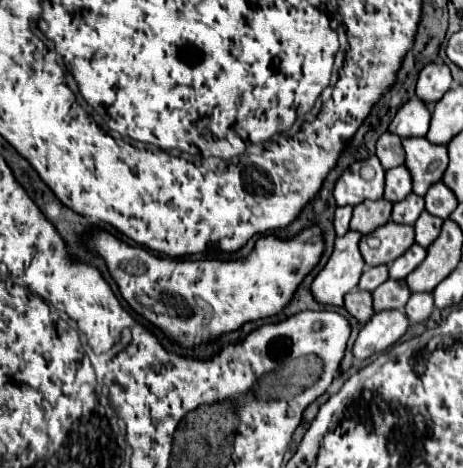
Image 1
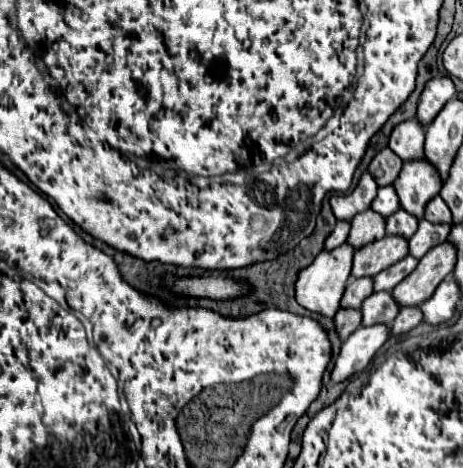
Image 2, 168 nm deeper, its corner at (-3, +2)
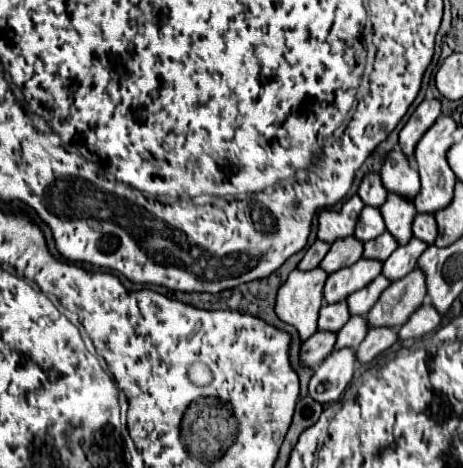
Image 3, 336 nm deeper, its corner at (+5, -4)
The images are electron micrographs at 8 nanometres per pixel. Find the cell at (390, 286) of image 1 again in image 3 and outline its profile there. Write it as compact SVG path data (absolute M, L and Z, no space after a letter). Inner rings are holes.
M350 317L350 321L336 333L334 349L356 349L368 333L368 323L364 317Z

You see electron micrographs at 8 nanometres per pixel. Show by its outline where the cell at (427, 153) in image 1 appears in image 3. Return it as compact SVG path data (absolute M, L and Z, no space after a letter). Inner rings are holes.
M388 195L386 203L380 207L386 231L396 237L398 245L406 245L412 239L412 219L416 215L414 203L398 197L398 195Z

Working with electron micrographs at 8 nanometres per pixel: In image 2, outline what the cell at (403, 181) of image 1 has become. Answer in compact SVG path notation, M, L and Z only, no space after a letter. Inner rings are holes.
M384 185L378 189L378 197L372 201L372 209L384 217L390 217L400 209L400 199L396 197L394 185Z

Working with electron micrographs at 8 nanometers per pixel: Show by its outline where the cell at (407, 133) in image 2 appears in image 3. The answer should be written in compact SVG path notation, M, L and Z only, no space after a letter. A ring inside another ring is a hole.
M394 149L388 155L380 175L388 193L396 193L408 201L412 201L420 193L418 171L410 165L408 157L404 157L400 149Z

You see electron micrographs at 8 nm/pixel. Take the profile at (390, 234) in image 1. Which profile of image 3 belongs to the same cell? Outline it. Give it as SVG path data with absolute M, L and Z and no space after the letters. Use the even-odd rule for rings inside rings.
M360 259L348 269L340 269L332 275L328 275L324 285L324 301L326 303L340 303L354 291L366 287L370 281L374 281L380 275L380 261L372 259Z

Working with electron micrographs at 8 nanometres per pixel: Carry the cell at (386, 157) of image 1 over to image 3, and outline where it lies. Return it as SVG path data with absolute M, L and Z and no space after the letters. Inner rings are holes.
M370 173L360 183L358 195L364 201L364 205L368 205L368 207L382 207L384 201L386 201L386 197L388 197L388 191L384 189L384 185L380 181L380 175Z

